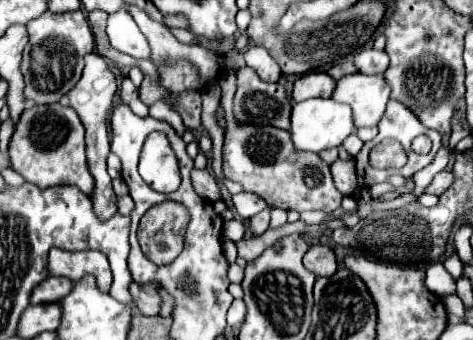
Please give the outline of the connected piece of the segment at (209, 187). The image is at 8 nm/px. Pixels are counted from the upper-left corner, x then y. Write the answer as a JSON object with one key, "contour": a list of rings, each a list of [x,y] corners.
{"contour":[[[193,169],[191,171],[191,179],[193,179],[193,187],[197,191],[197,195],[209,199],[209,201],[217,201],[221,199],[221,191],[219,191],[219,183],[213,175],[209,175],[209,171],[199,171],[199,169]]]}

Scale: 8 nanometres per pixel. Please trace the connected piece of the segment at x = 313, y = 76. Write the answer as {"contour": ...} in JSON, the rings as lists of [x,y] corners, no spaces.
{"contour":[[[311,71],[295,81],[293,101],[305,101],[311,97],[331,97],[337,81],[325,71]]]}

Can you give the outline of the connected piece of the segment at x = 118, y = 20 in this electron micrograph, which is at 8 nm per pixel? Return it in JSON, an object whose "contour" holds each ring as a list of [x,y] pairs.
{"contour":[[[125,9],[109,15],[107,35],[115,49],[121,49],[123,53],[127,53],[131,57],[141,57],[141,59],[153,61],[147,37],[139,31],[137,23]]]}

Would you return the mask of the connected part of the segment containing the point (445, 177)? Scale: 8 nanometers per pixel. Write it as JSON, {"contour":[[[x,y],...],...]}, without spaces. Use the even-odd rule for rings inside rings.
{"contour":[[[445,169],[445,171],[441,171],[441,173],[437,173],[437,175],[435,175],[433,183],[427,187],[427,193],[441,195],[441,193],[445,193],[453,183],[455,183],[455,173]]]}

